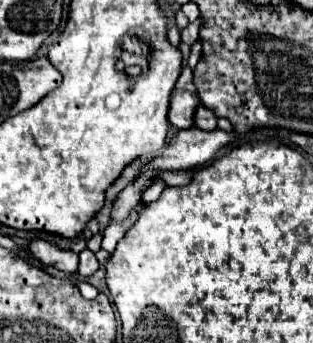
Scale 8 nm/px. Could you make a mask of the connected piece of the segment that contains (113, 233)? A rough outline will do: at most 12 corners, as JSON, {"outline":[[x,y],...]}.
{"outline":[[141,204],[119,224],[109,224],[103,232],[101,248],[115,252],[117,242],[125,236],[127,228],[135,222]]}

